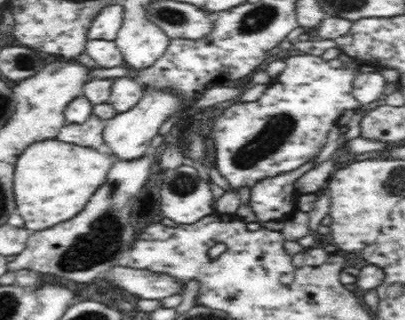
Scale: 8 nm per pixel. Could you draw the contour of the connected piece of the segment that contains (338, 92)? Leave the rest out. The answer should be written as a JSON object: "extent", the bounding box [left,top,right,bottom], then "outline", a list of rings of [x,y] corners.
{"extent":[208,54,360,216],"outline":[[[311,54],[290,56],[284,59],[286,67],[283,73],[272,79],[258,100],[232,103],[216,118],[213,133],[208,140],[213,148],[219,174],[233,186],[231,192],[224,192],[216,199],[215,208],[218,214],[231,212],[230,215],[235,216],[233,212],[239,208],[240,199],[237,193],[239,188],[252,187],[264,178],[291,172],[301,164],[309,162],[313,156],[317,156],[327,142],[328,132],[337,124],[340,115],[345,110],[355,110],[360,107],[360,102],[353,98],[353,85],[351,85],[353,78],[360,73],[360,63],[342,54],[340,58],[344,62],[344,67],[336,69],[319,56]]]}

